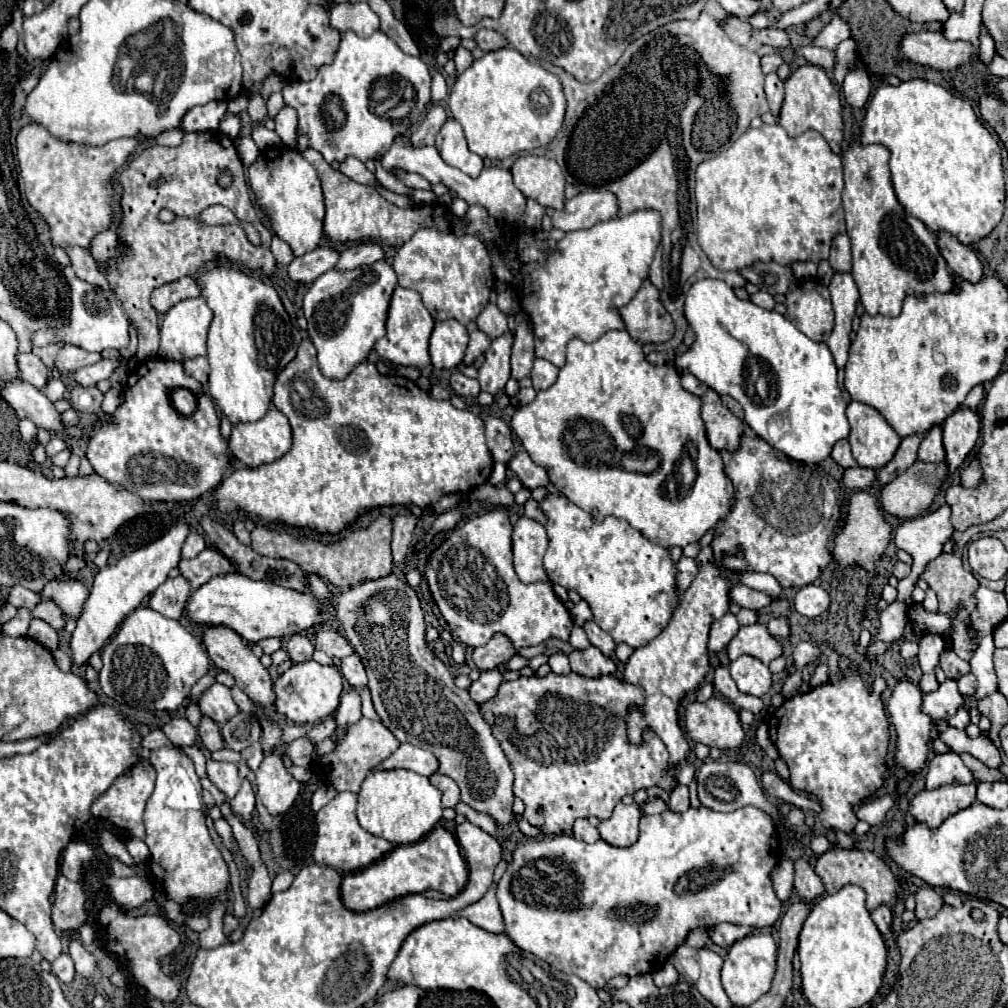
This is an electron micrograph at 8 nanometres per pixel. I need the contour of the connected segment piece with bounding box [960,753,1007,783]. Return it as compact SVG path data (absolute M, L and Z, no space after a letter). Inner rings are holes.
M962 753L960 755L964 759L964 763L970 767L970 771L974 773L974 779L977 782L996 782L1007 781L1004 775L998 771L998 769L990 769L988 765L984 765L982 761L978 761L976 757L972 757L970 753Z

